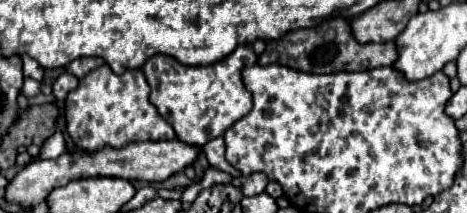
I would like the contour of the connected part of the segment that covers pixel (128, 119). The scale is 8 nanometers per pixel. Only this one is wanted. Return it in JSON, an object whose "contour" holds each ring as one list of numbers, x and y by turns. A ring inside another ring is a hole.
{"contour":[[102,65,98,69,94,69,92,73,88,73,86,77,80,79,76,91,72,91,66,97,64,103,64,117,66,117,66,129,72,137,72,141,86,153,96,153,104,147,112,147,112,149,122,149,126,145,130,145,132,141,166,141,166,139,174,139,176,133,172,129,172,125,160,117,160,113,156,111,156,107,148,101,148,81,144,77,142,71,134,69,134,71,126,71,124,75,114,75,112,69,108,65]]}

